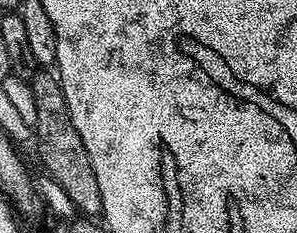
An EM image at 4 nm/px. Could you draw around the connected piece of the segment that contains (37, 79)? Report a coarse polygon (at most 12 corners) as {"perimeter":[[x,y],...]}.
{"perimeter":[[58,77],[30,79],[33,147],[80,215],[102,215],[101,187]]}

